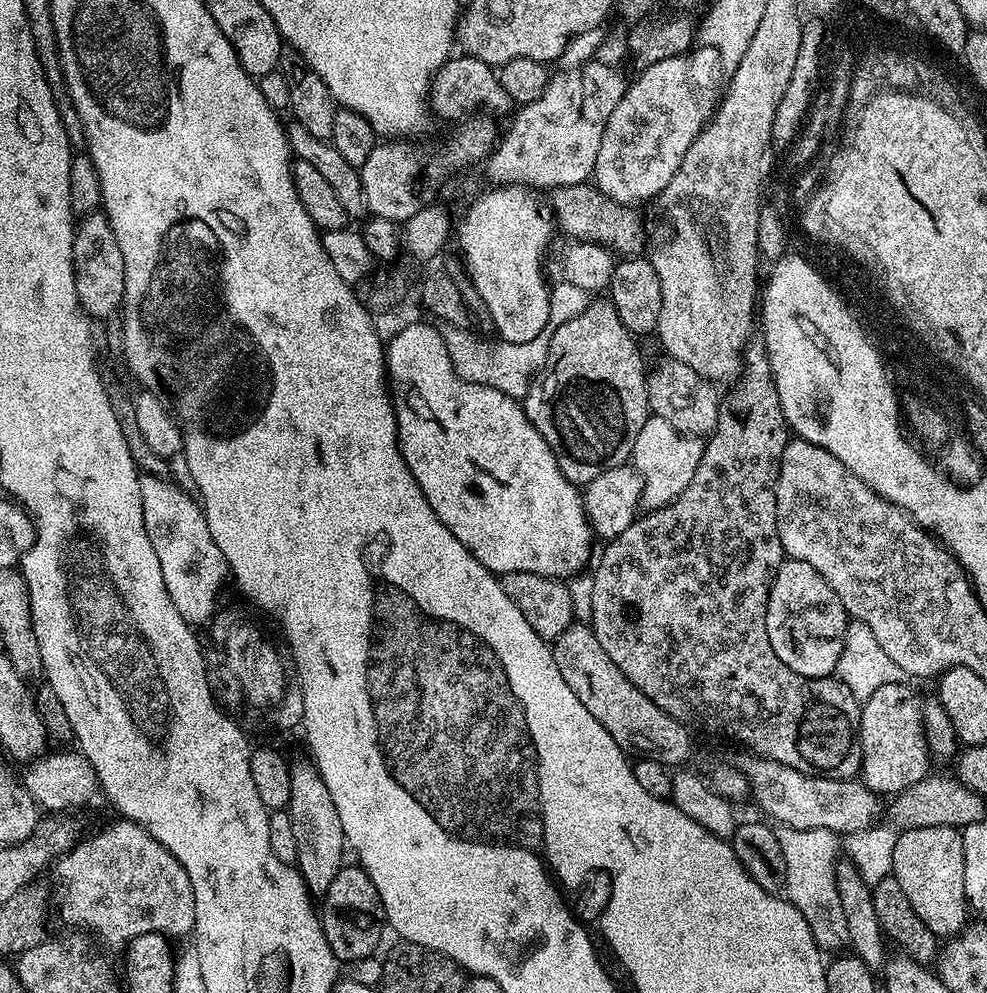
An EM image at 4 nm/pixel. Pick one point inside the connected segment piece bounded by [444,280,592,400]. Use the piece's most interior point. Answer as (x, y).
(511, 367)

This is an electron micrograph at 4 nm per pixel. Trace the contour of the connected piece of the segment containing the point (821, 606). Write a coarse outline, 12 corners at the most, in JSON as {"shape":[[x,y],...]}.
{"shape":[[786,558],[766,634],[790,670],[832,676],[848,611],[810,562]]}

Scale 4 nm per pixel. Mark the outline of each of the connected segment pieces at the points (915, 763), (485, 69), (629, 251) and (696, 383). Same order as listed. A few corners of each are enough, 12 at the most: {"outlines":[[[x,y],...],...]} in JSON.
{"outlines":[[[910,686],[860,709],[859,779],[897,794],[929,775],[924,704]],[[453,55],[433,74],[433,117],[459,122],[514,108],[497,69]],[[591,183],[551,189],[554,224],[624,258],[644,248],[635,207]],[[671,358],[647,373],[651,415],[681,436],[716,429],[714,384]]]}

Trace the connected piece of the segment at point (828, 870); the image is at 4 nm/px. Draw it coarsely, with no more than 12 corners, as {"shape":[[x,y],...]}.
{"shape":[[783,829],[785,897],[823,951],[848,928],[837,835]]}

